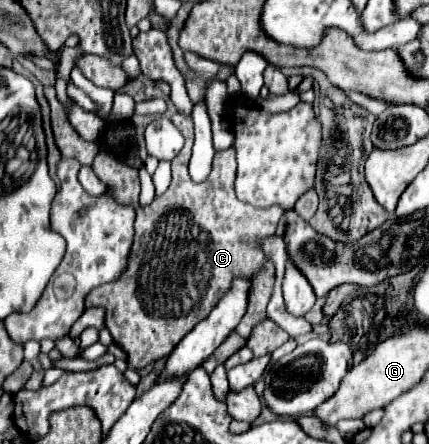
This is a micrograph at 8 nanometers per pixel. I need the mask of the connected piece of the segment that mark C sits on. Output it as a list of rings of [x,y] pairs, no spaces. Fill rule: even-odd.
[[[174,115],[176,127],[182,131],[186,143],[172,159],[172,183],[168,191],[146,207],[138,203],[138,169],[122,163],[108,151],[100,151],[92,163],[96,177],[106,185],[108,197],[116,203],[136,209],[136,235],[128,257],[126,271],[112,283],[100,285],[86,295],[86,305],[106,309],[106,329],[126,355],[134,369],[158,361],[178,345],[178,341],[194,329],[194,325],[210,315],[216,303],[232,287],[232,281],[242,277],[254,281],[264,269],[266,257],[260,249],[250,245],[250,239],[272,235],[282,217],[280,207],[258,211],[238,201],[234,193],[236,159],[234,149],[218,151],[214,159],[214,173],[206,183],[192,183],[186,163],[194,141],[192,119]]]

